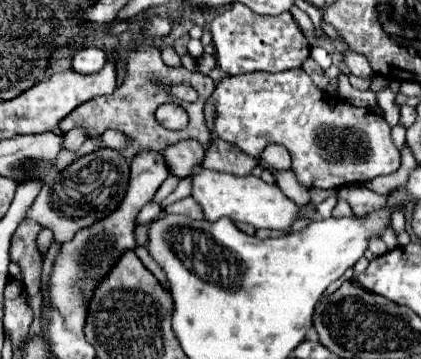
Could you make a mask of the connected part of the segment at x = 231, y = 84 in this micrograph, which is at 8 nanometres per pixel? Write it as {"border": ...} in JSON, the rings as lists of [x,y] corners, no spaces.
{"border":[[[301,67],[281,73],[257,71],[227,77],[215,87],[211,97],[217,101],[215,131],[221,139],[237,145],[243,153],[251,157],[259,157],[263,149],[271,143],[283,145],[291,155],[291,171],[297,175],[297,181],[305,189],[337,189],[341,185],[365,183],[373,177],[395,173],[401,165],[399,149],[391,139],[391,127],[385,119],[363,107],[343,103],[343,99],[331,97],[329,93],[321,91]]]}

